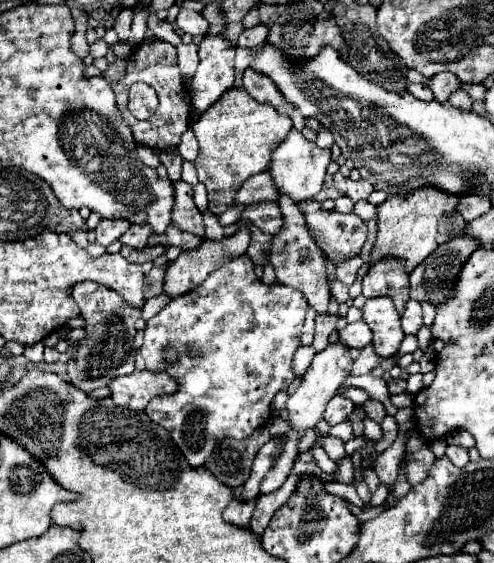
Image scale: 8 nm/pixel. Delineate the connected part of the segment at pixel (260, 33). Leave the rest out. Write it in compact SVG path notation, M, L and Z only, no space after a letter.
M257 25L253 29L247 29L245 33L241 33L237 47L245 47L245 49L253 49L253 51L263 49L263 45L267 43L267 31L269 29L265 25Z

